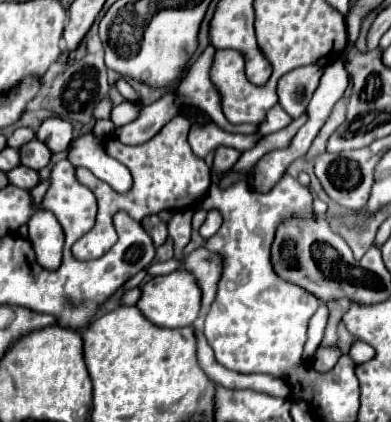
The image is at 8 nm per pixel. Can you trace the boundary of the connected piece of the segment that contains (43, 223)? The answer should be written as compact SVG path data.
M41 211L29 221L29 241L37 253L37 261L47 267L55 269L61 265L63 255L63 227L55 219L53 213Z

